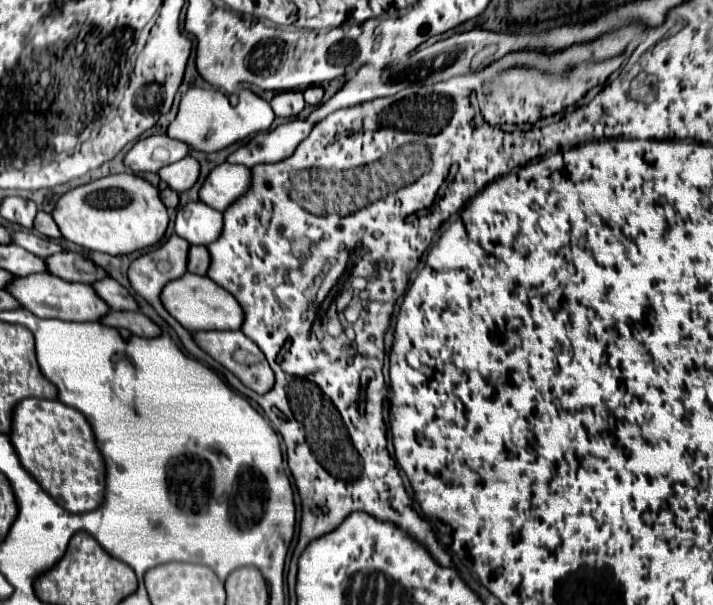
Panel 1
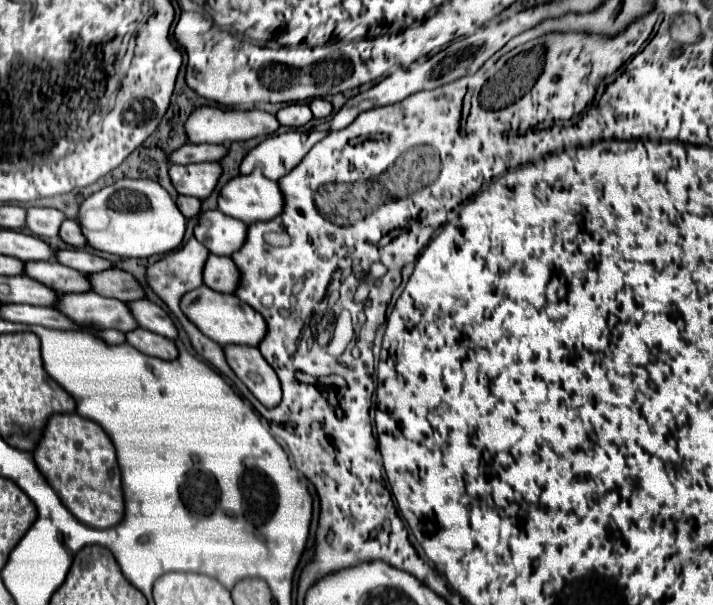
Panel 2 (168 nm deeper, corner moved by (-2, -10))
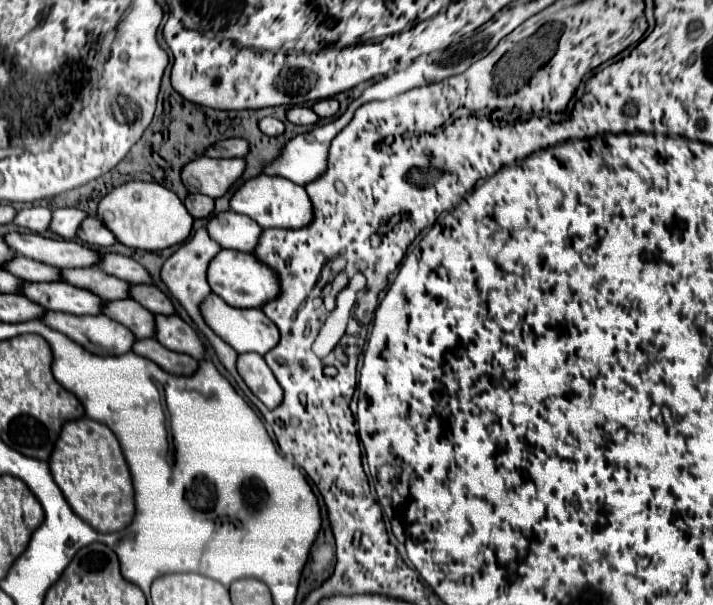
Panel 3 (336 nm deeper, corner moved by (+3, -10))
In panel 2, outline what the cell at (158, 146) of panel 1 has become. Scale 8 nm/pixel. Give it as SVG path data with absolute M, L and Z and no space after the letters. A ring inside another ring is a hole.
M184 144L168 154L168 164L194 164L194 162L216 162L226 154L224 146L212 144Z

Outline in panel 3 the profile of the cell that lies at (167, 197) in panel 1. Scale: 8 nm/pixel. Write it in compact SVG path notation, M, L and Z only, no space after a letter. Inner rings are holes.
M189 194L185 200L185 208L189 210L189 214L193 218L207 218L213 214L215 208L215 200L203 194Z

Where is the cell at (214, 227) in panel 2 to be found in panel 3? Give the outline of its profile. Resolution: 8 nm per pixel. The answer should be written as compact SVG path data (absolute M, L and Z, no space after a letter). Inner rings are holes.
M231 210L215 214L209 220L207 230L223 248L233 248L239 252L253 252L263 232L255 220Z

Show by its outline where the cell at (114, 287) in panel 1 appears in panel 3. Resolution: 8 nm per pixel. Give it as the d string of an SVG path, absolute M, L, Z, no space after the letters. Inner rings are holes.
M155 316L157 334L155 338L173 352L183 352L195 356L197 360L205 360L205 344L199 334L179 316Z

